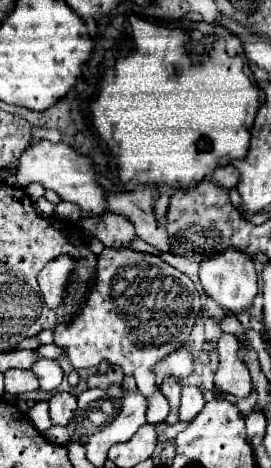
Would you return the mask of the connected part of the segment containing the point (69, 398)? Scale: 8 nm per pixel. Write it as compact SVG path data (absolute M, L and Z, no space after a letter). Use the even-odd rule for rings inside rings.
M57 392L49 400L49 414L53 424L65 426L73 418L75 408L77 408L77 398L71 392Z

